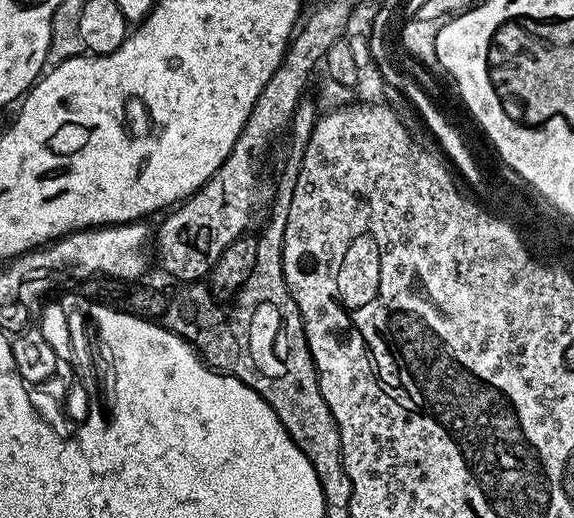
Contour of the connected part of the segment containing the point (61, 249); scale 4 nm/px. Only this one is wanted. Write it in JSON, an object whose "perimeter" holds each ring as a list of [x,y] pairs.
{"perimeter":[[[131,221],[129,225],[104,225],[92,229],[79,229],[76,233],[67,233],[53,243],[22,254],[21,264],[31,265],[40,271],[62,269],[65,265],[75,265],[78,269],[87,269],[90,275],[117,277],[120,281],[138,281],[146,269],[146,248],[152,245],[152,229],[142,221]]]}

